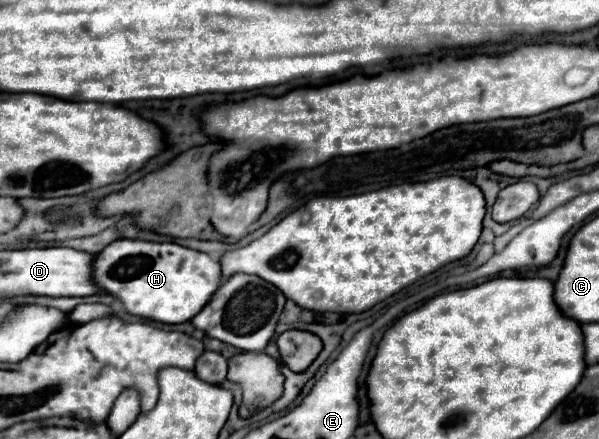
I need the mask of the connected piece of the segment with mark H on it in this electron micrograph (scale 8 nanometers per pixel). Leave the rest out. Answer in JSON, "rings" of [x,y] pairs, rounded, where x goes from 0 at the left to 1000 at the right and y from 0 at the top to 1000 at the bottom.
{"rings":[[[194,547],[160,583],[157,638],[174,665],[197,674],[217,715],[270,738],[301,738],[297,729],[321,729],[351,683],[371,647],[371,610],[351,579],[290,551]]]}

